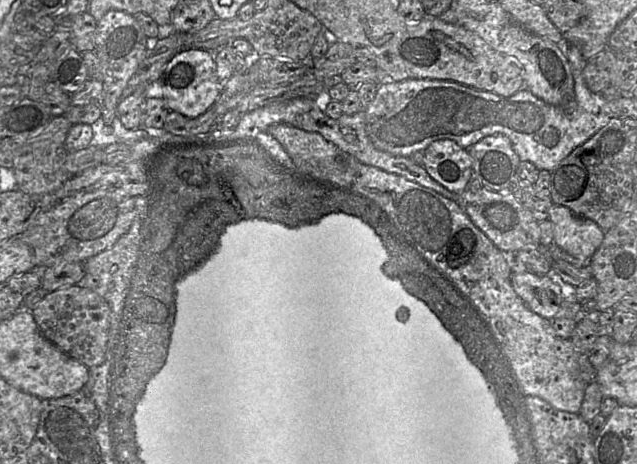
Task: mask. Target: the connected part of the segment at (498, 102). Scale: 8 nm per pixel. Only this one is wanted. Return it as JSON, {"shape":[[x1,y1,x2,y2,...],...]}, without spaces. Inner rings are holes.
{"shape":[[563,39,557,44,565,48,574,78,574,95,566,106,549,104,527,89,503,97,452,81,385,80,379,85,375,98,365,107,367,134,377,149,403,157,425,151,438,140,453,140,469,149,487,136,502,134,509,138,521,161,533,163,538,170,552,171,612,117,600,94,593,93,584,80,587,60,579,48,568,45]]}

